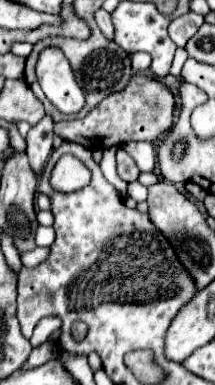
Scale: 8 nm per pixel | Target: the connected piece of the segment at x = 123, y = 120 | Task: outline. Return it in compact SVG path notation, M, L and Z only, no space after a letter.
M134 75L122 91L104 97L104 101L98 103L84 119L54 123L54 135L60 135L64 141L78 143L90 151L94 149L104 151L114 145L124 145L130 141L156 143L158 139L162 139L164 133L172 129L174 107L176 99L166 83L152 75Z

